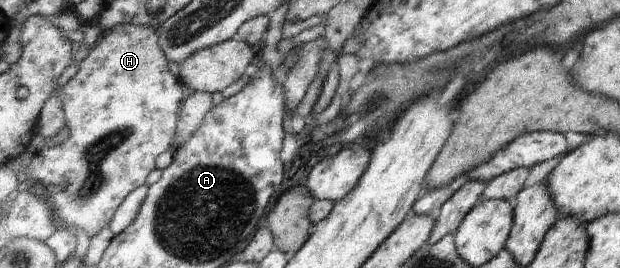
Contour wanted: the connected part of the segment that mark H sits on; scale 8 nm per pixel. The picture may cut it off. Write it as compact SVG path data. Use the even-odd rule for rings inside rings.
M119 24L108 30L104 38L99 43L94 45L89 51L88 56L80 63L77 73L62 85L62 93L60 99L64 103L64 112L66 115L66 126L70 133L67 139L58 145L43 149L36 152L30 164L25 169L27 178L31 178L37 185L39 190L44 191L46 199L50 201L50 205L56 209L56 215L66 221L67 226L75 229L84 229L87 235L92 238L96 237L102 229L111 228L112 219L118 212L120 205L123 205L126 197L131 196L132 191L136 191L140 187L146 185L148 175L156 169L156 159L173 147L177 130L179 129L179 121L183 104L188 97L188 90L181 82L179 77L176 77L170 69L168 69L168 60L164 55L163 49L160 49L160 37L158 28L153 26L140 26L139 24Z

